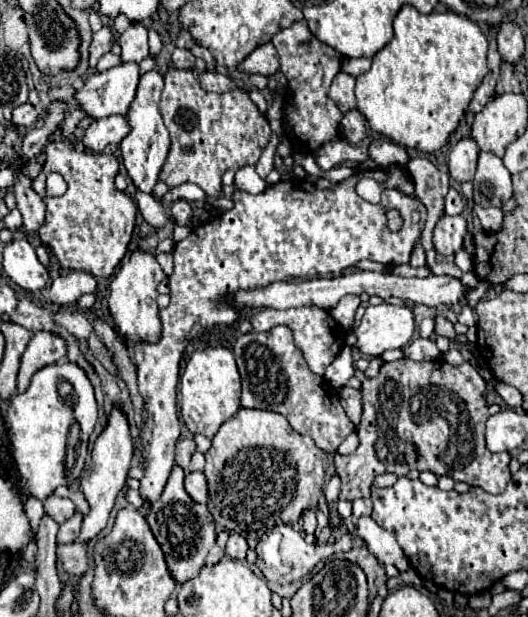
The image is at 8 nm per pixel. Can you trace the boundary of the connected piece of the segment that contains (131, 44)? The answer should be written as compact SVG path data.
M131 23L131 27L119 35L121 45L121 61L123 63L139 63L149 55L147 47L147 29L141 23Z

